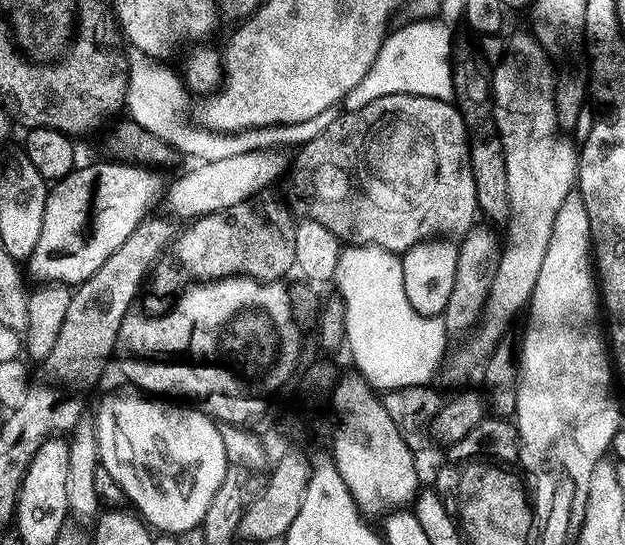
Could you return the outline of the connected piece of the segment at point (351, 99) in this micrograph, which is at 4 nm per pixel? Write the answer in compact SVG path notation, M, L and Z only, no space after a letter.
M420 17L409 27L400 27L385 38L378 49L378 57L374 65L370 65L370 73L350 89L350 93L342 100L347 110L353 111L378 97L386 97L394 93L407 95L429 95L435 99L453 98L452 64L454 42L452 31L444 23L433 17Z

